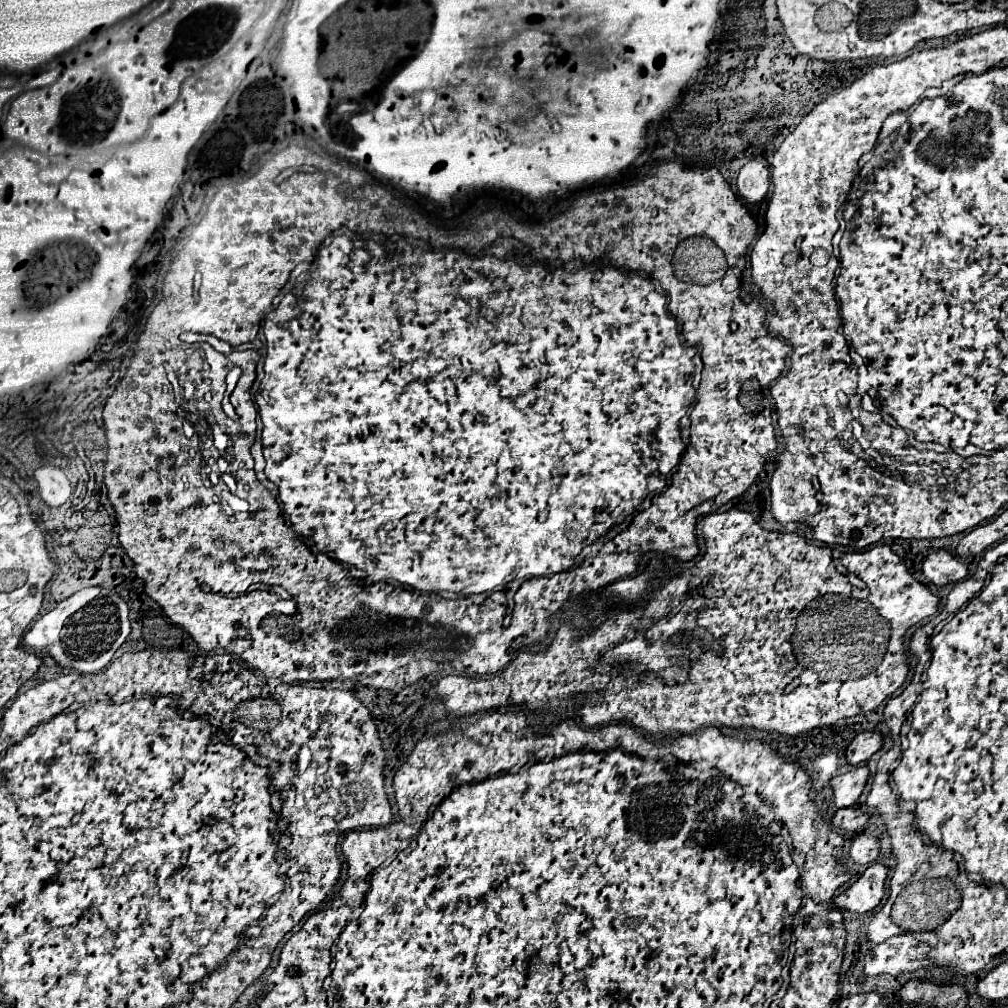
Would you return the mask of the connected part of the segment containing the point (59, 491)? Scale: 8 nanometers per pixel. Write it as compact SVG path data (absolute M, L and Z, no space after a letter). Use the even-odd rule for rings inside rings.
M45 465L45 467L39 467L35 471L35 479L37 479L39 491L41 491L41 499L49 507L63 505L65 501L69 501L69 497L73 493L69 479L65 475L59 475L59 473L63 473L63 471L59 467L53 467L53 465Z

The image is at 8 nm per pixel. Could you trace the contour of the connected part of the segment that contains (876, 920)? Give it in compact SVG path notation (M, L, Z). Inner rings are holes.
M883 909L877 911L875 917L871 919L871 925L869 925L869 941L871 943L881 943L881 941L891 939L891 925L885 919L889 919L889 913L885 913Z

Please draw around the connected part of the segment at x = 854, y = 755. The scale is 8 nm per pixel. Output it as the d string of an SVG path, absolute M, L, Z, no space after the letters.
M873 731L857 733L855 739L849 743L849 747L845 751L847 763L849 765L859 765L859 763L869 761L869 757L881 747L881 743L883 743L883 739L881 739L879 733L873 733Z

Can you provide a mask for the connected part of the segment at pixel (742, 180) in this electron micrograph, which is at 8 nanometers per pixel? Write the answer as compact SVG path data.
M753 159L745 163L737 175L737 191L745 203L761 203L769 189L769 169Z

